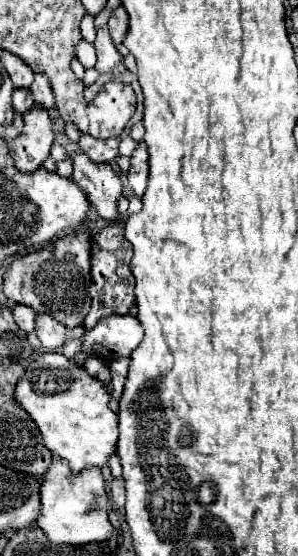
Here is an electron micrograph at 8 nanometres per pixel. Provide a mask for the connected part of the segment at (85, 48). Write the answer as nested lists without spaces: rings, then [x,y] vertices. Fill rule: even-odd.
[[[81,40],[81,42],[75,46],[75,50],[77,50],[77,58],[79,58],[79,62],[83,64],[83,68],[93,68],[93,66],[95,66],[97,58],[95,58],[95,48],[93,48],[93,44]]]

